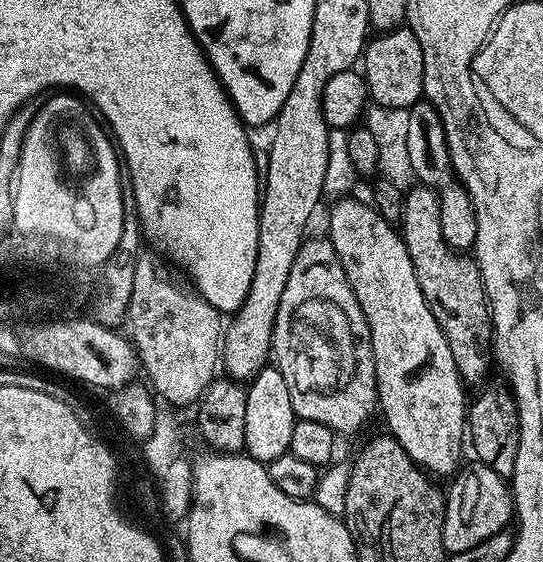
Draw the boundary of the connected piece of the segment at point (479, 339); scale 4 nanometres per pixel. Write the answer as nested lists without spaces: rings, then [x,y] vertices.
[[[419,184],[414,185],[404,195],[403,201],[399,233],[407,244],[407,252],[411,256],[411,264],[415,268],[415,276],[419,280],[419,288],[451,348],[451,356],[455,360],[458,370],[465,376],[479,374],[485,368],[485,345],[488,342],[490,345],[491,342],[491,315],[477,263],[472,257],[464,256],[453,250],[443,240],[443,228],[439,224],[441,200],[436,189],[432,190],[429,186],[419,186]]]

